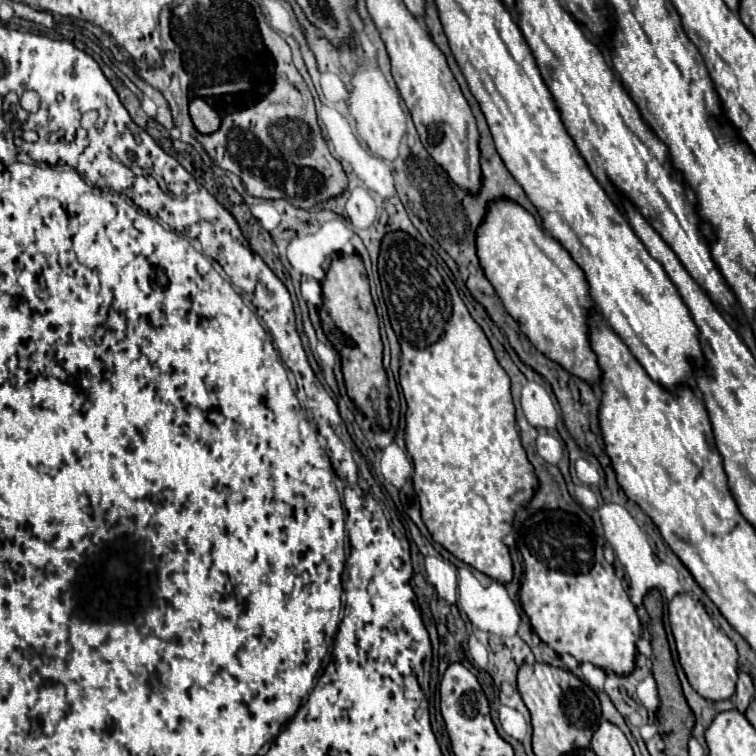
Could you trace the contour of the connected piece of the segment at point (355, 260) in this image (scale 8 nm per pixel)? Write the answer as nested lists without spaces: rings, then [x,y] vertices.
[[[342,254],[340,258],[332,260],[322,280],[322,306],[318,308],[318,316],[328,342],[340,354],[344,384],[350,400],[358,404],[358,408],[366,416],[376,414],[374,406],[380,406],[380,410],[388,410],[388,378],[382,368],[378,316],[370,298],[366,270],[358,254]]]

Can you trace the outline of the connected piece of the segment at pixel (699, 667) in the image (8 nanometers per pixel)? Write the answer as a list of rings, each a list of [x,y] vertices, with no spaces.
[[[678,594],[672,598],[672,602],[668,604],[668,620],[676,638],[678,660],[686,672],[690,686],[706,700],[728,700],[736,690],[738,678],[738,654],[732,640],[720,628],[714,626],[704,606],[698,600],[690,598],[690,594]]]

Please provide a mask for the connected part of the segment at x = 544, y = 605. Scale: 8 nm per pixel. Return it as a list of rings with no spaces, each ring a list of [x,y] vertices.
[[[540,510],[534,516],[530,516],[524,526],[526,526],[528,532],[518,534],[518,548],[520,548],[522,558],[524,558],[524,580],[522,580],[522,586],[520,586],[520,604],[522,604],[522,610],[526,612],[526,616],[530,618],[530,624],[532,624],[534,632],[556,654],[572,654],[578,662],[590,662],[590,664],[594,664],[594,666],[598,666],[602,670],[610,670],[610,672],[616,672],[616,674],[632,672],[634,658],[636,658],[636,640],[640,638],[640,620],[636,616],[636,606],[630,602],[630,598],[626,594],[626,588],[624,588],[622,580],[616,576],[612,564],[608,564],[604,560],[604,556],[598,556],[598,552],[596,552],[596,538],[592,534],[592,528],[586,522],[582,522],[578,516],[568,514],[564,510]]]

